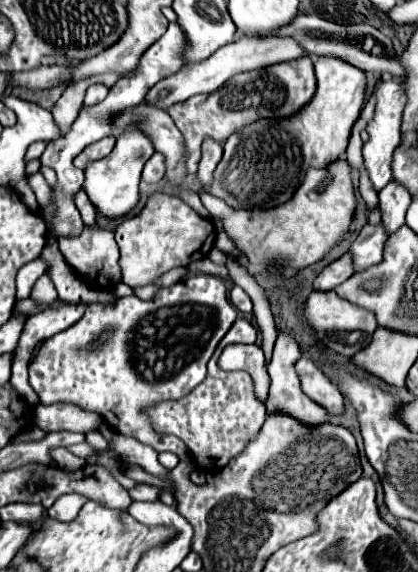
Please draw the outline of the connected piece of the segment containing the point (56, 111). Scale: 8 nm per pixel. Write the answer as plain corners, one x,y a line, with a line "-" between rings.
101,75
97,79
85,79
85,83
75,83
75,85
69,85
67,91
61,95
61,99
55,103
55,107
51,109
53,113
53,119
57,123
57,127
61,129
61,135
65,135
69,131
69,127
73,125
73,121
77,119
77,113
81,109
81,103
83,103
83,95
85,95
85,89
93,83
107,83
107,87
111,87
119,77
125,77
125,75

